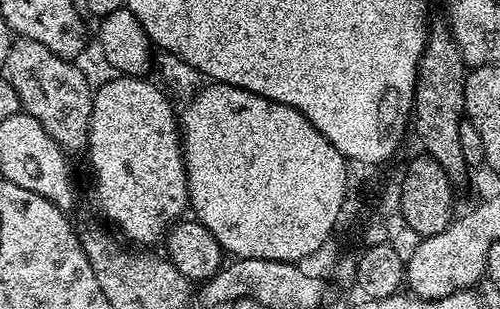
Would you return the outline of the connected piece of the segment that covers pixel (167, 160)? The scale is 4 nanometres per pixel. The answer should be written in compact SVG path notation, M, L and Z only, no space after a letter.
M114 75L99 89L97 86L88 154L98 176L98 201L103 211L142 244L139 246L154 247L185 214L182 212L187 212L190 192L182 163L179 114L153 80L144 80L140 75Z

